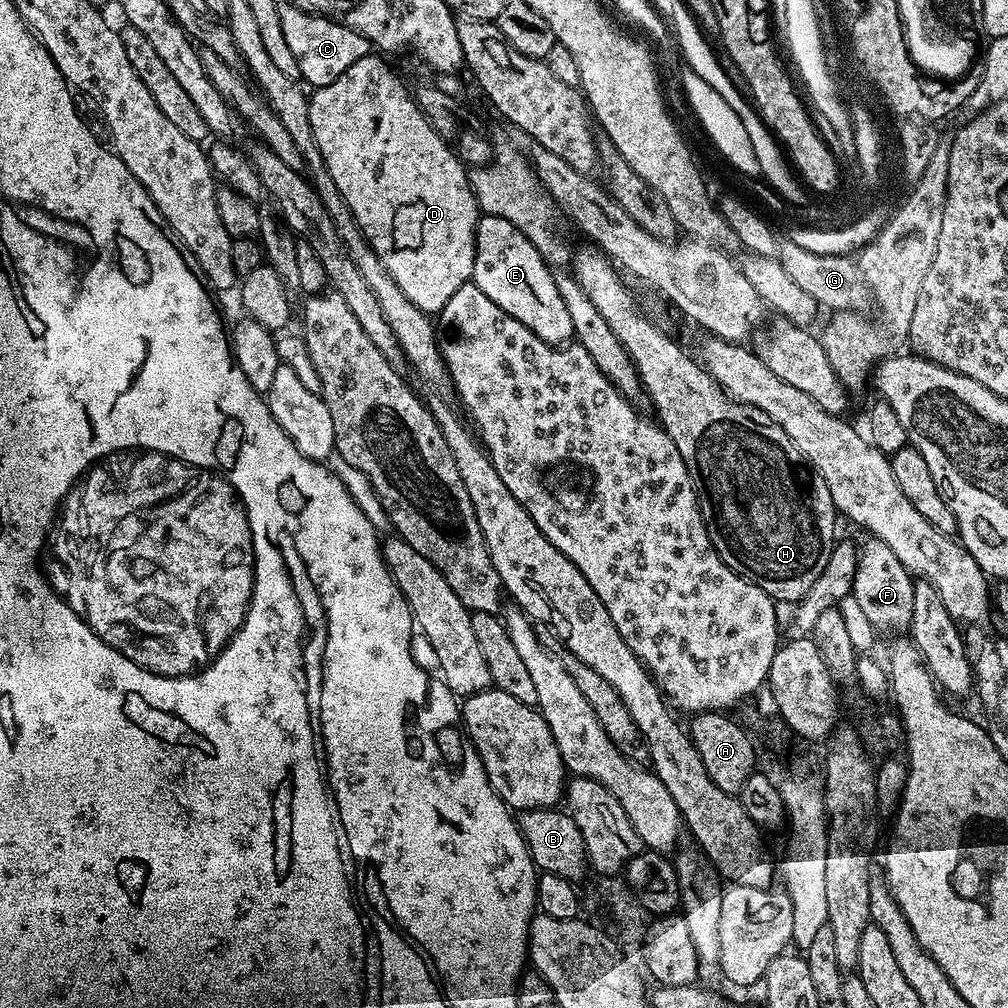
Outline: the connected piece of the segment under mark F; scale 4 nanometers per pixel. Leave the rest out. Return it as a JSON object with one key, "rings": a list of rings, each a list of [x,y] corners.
{"rings":[[[868,538],[860,552],[860,561],[854,564],[851,595],[858,600],[877,633],[907,633],[911,629],[915,589],[913,573],[907,572],[902,562],[894,558],[894,550],[884,540]]]}

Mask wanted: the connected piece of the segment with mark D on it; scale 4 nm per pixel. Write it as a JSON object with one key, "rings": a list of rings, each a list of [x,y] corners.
{"rings":[[[369,54],[358,58],[358,62],[354,62],[354,66],[350,66],[350,70],[346,70],[346,74],[338,74],[338,78],[334,78],[334,82],[330,82],[330,86],[322,86],[311,93],[308,101],[310,130],[314,134],[314,142],[324,159],[324,165],[328,167],[330,178],[334,178],[334,186],[338,186],[346,206],[352,212],[355,224],[359,228],[359,235],[364,240],[368,239],[373,254],[380,259],[379,267],[388,272],[390,278],[394,278],[394,282],[398,284],[398,290],[402,290],[402,294],[406,294],[406,298],[410,298],[410,302],[414,302],[414,306],[418,306],[418,310],[429,314],[439,314],[446,306],[446,302],[450,302],[454,290],[458,290],[463,284],[472,280],[474,254],[476,253],[476,224],[480,220],[482,209],[476,205],[476,195],[472,193],[470,172],[464,161],[454,151],[453,145],[436,132],[428,117],[424,115],[424,111],[420,109],[420,105],[416,103],[410,88],[408,92],[407,86],[400,81],[399,74],[392,72],[391,66],[383,60],[385,57],[380,56]]]}

